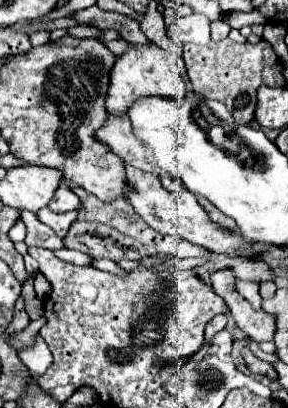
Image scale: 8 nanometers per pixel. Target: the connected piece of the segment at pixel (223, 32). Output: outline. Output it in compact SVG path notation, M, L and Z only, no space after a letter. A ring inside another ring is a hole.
M215 20L211 22L211 38L213 40L221 40L221 38L227 38L231 32L231 26L227 20Z

